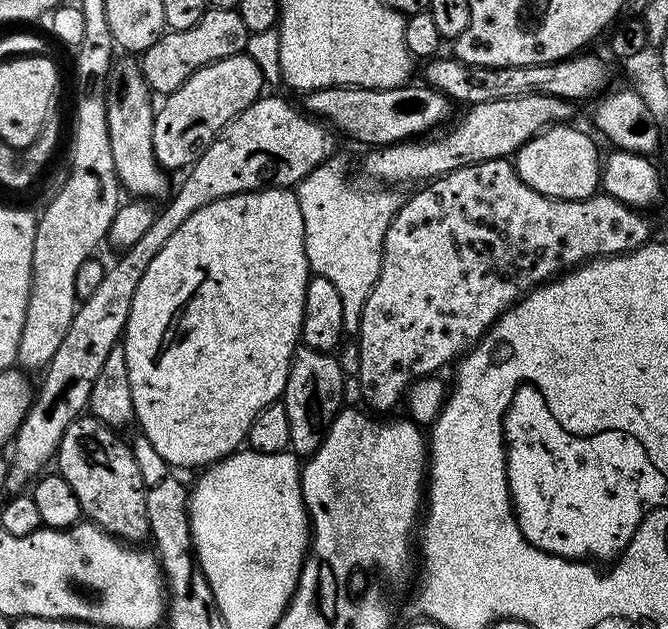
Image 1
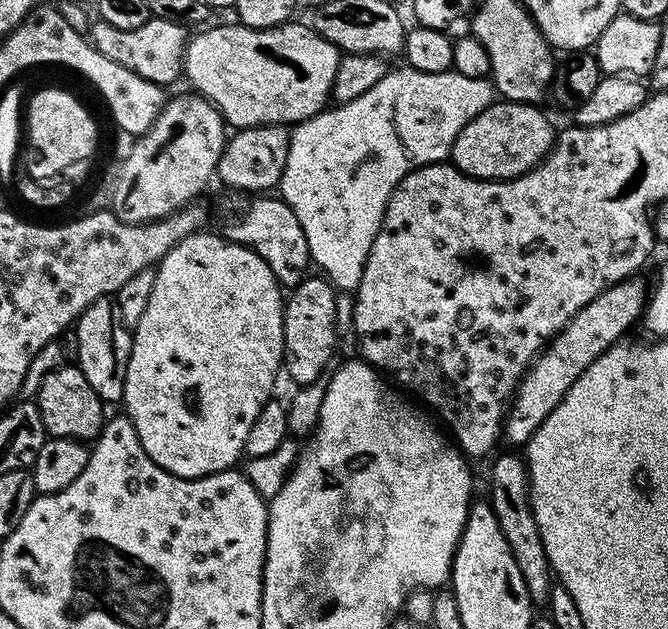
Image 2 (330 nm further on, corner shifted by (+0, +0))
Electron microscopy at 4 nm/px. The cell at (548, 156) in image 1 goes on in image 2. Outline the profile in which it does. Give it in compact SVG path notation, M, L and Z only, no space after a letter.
M501 99L500 104L489 103L482 114L475 118L458 134L452 147L450 163L462 174L473 176L476 180L513 180L516 176L526 174L536 165L541 164L552 149L554 128L548 121L546 113L536 104L519 104L517 100Z

